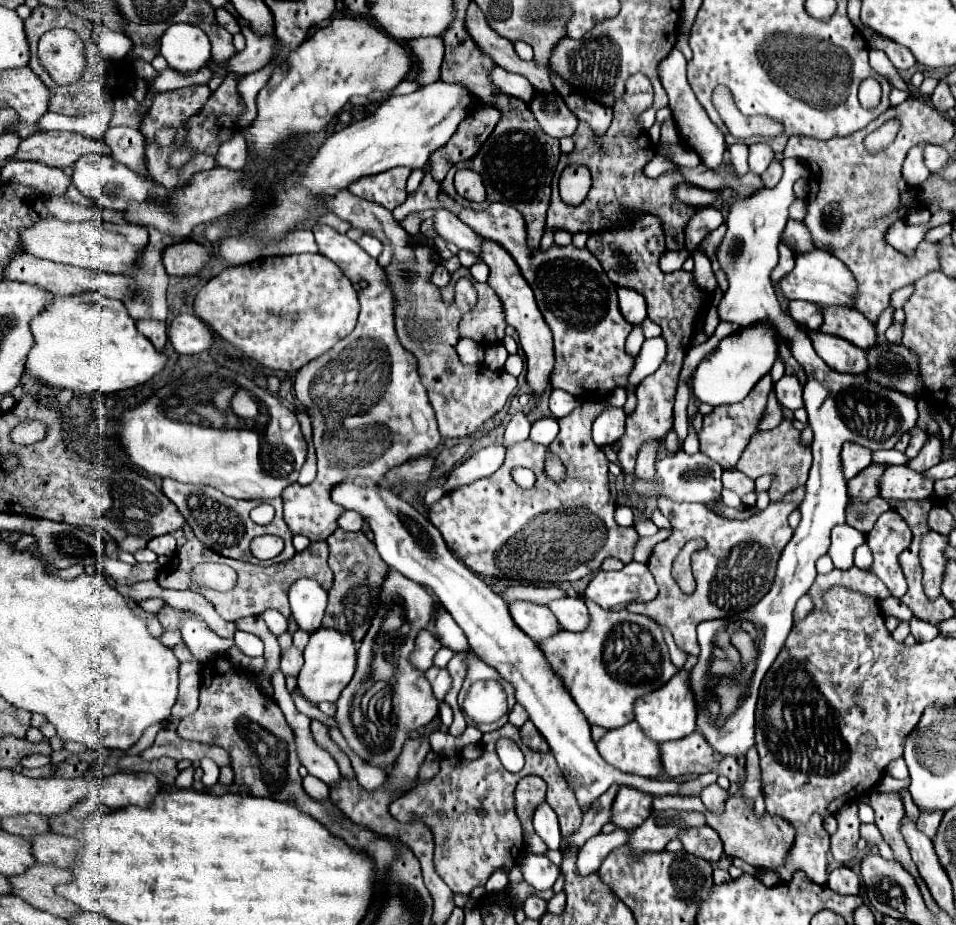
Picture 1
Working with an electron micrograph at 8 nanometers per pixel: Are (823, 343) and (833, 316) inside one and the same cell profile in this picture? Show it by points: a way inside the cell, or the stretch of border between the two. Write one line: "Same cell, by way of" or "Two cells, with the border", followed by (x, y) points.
Two cells, with the border (819, 330), (830, 335), (836, 335), (836, 337), (841, 337), (852, 343), (852, 345), (860, 347), (865, 352)

